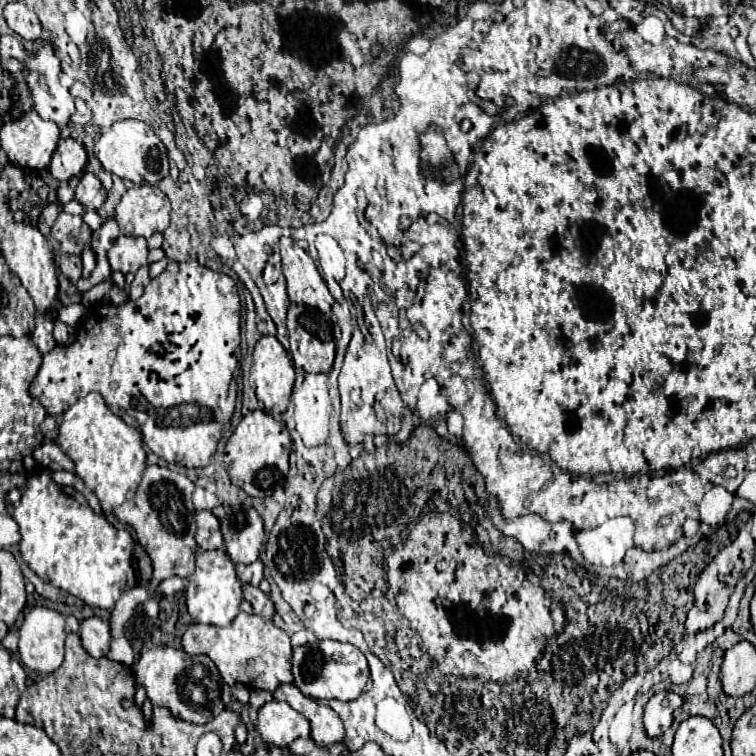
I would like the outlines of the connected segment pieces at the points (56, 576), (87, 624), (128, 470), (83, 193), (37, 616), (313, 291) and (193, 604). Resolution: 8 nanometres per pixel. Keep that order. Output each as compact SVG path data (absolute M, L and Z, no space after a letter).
M42 469L28 477L24 483L24 493L20 503L12 509L12 519L20 527L20 553L22 559L28 563L28 567L46 583L52 583L54 587L64 589L66 593L82 599L90 607L100 609L112 609L114 603L120 599L120 595L134 587L136 571L132 567L132 557L135 542L126 529L116 529L112 523L106 521L106 517L96 515L84 495L80 495L74 487L58 485L52 481L52 471Z
M100 617L84 619L84 621L80 621L80 633L78 635L82 639L82 647L94 659L104 657L108 653L108 645L110 645L110 625L108 625L108 621L104 621Z
M88 393L60 417L58 445L76 463L76 475L96 493L104 513L134 497L146 469L142 437L108 409L100 393Z
M86 171L76 187L76 199L86 207L86 209L98 209L106 201L106 189L102 187L100 179Z
M34 607L18 631L20 661L38 673L54 673L64 659L64 617L48 607Z
M280 237L280 253L282 271L288 281L290 301L316 307L322 313L328 313L334 303L334 297L330 295L326 281L318 273L314 259L290 237Z
M220 549L198 551L196 571L188 577L188 589L186 589L186 605L192 619L196 623L206 623L206 625L230 625L240 611L238 609L240 601L242 601L242 587L230 557Z

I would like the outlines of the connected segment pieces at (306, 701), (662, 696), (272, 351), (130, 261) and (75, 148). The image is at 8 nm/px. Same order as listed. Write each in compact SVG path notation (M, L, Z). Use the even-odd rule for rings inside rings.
M286 683L274 691L276 701L286 701L292 709L300 711L312 725L312 739L320 747L328 747L344 741L344 725L340 717L328 707L302 695L294 685Z
M670 691L656 693L644 709L644 731L648 737L660 737L672 725L672 713L682 705L682 697Z
M262 337L254 347L250 383L268 413L284 413L294 387L294 367L276 337Z
M118 237L108 251L108 263L112 271L136 273L142 265L148 265L148 247L144 237Z
M60 139L52 161L50 161L50 173L58 181L68 181L74 175L80 175L86 165L86 149L76 139Z

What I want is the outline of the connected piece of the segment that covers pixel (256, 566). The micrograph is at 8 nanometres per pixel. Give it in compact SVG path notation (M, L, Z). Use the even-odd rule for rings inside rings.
M256 561L256 563L246 565L242 573L244 573L244 577L240 575L242 581L248 581L250 585L256 585L258 587L258 583L262 581L262 561Z

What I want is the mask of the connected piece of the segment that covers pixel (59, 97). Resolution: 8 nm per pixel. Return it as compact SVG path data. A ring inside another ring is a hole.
M42 43L30 59L24 61L26 85L32 93L34 109L42 119L50 119L60 127L68 123L74 109L74 97L70 89L60 85L60 59L50 43Z

